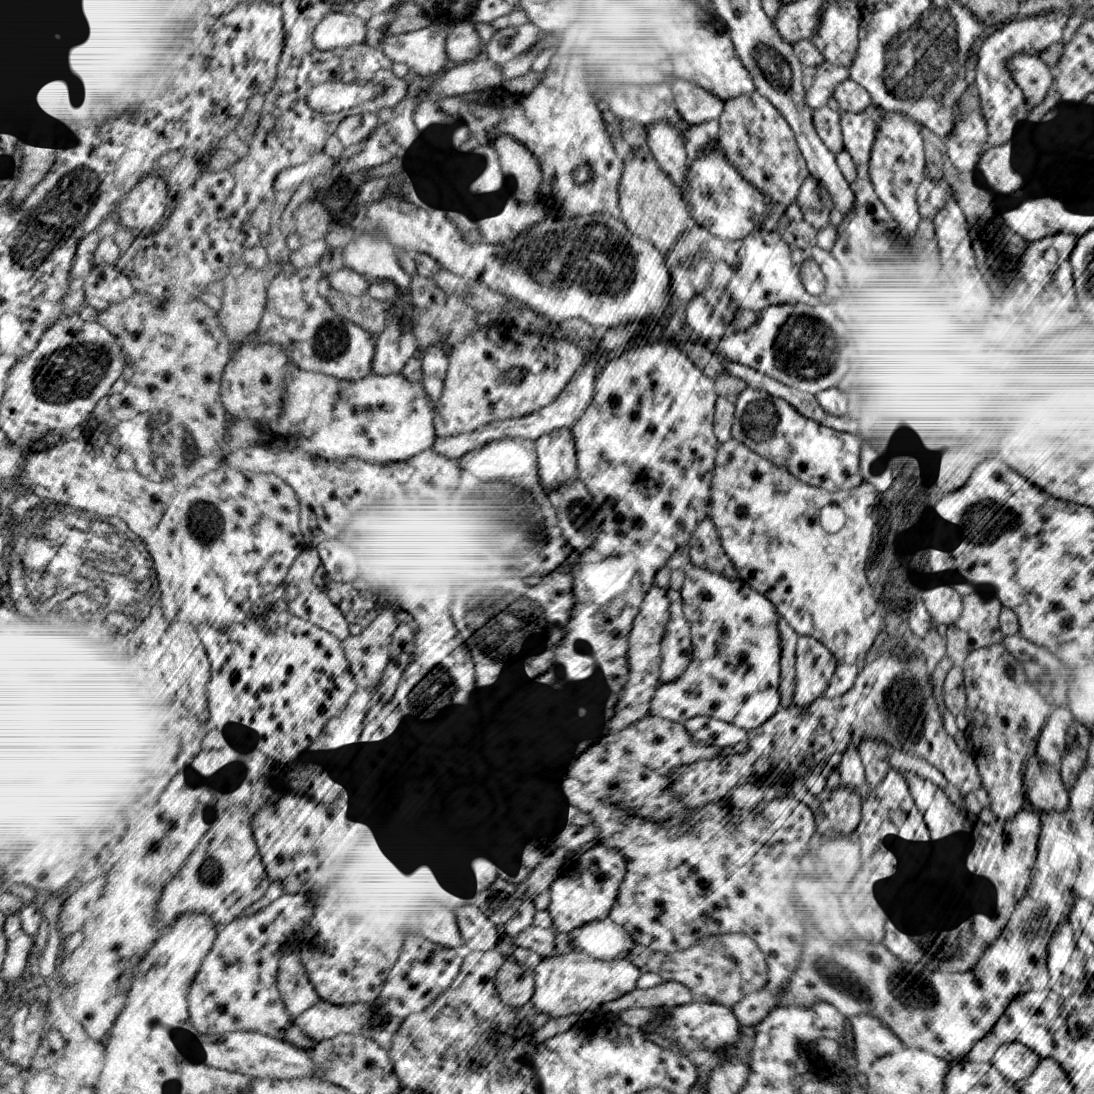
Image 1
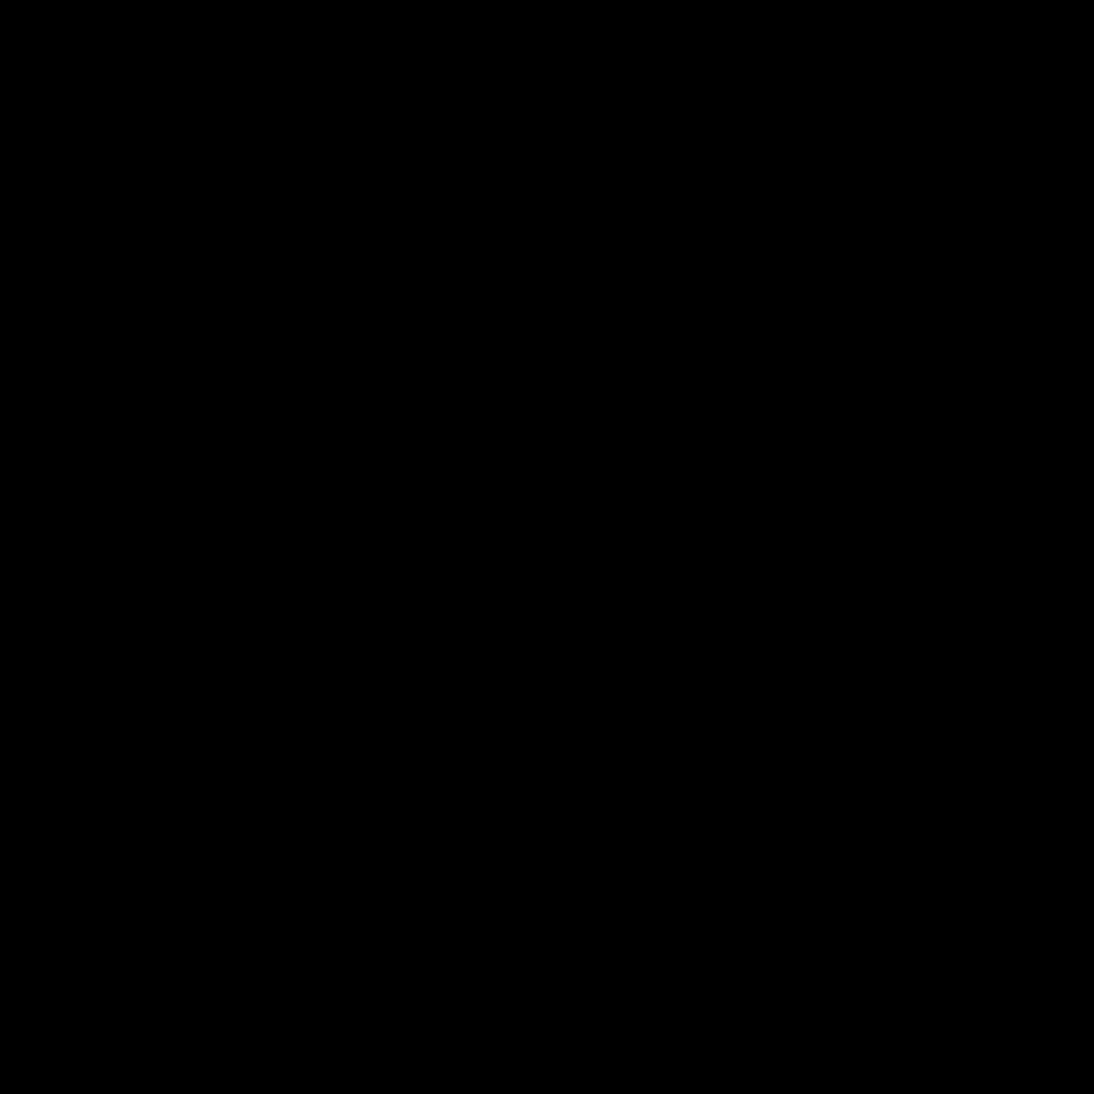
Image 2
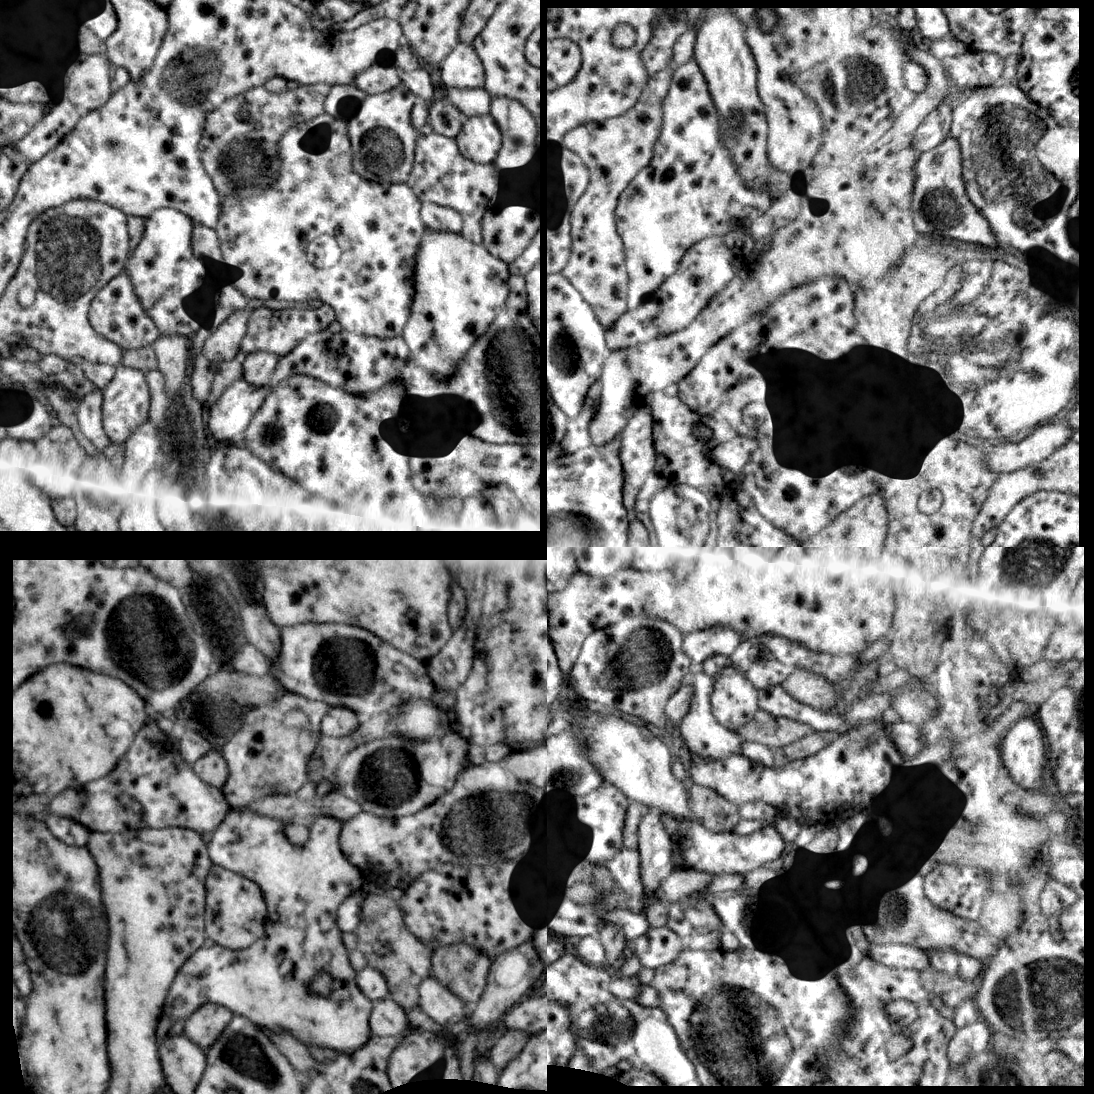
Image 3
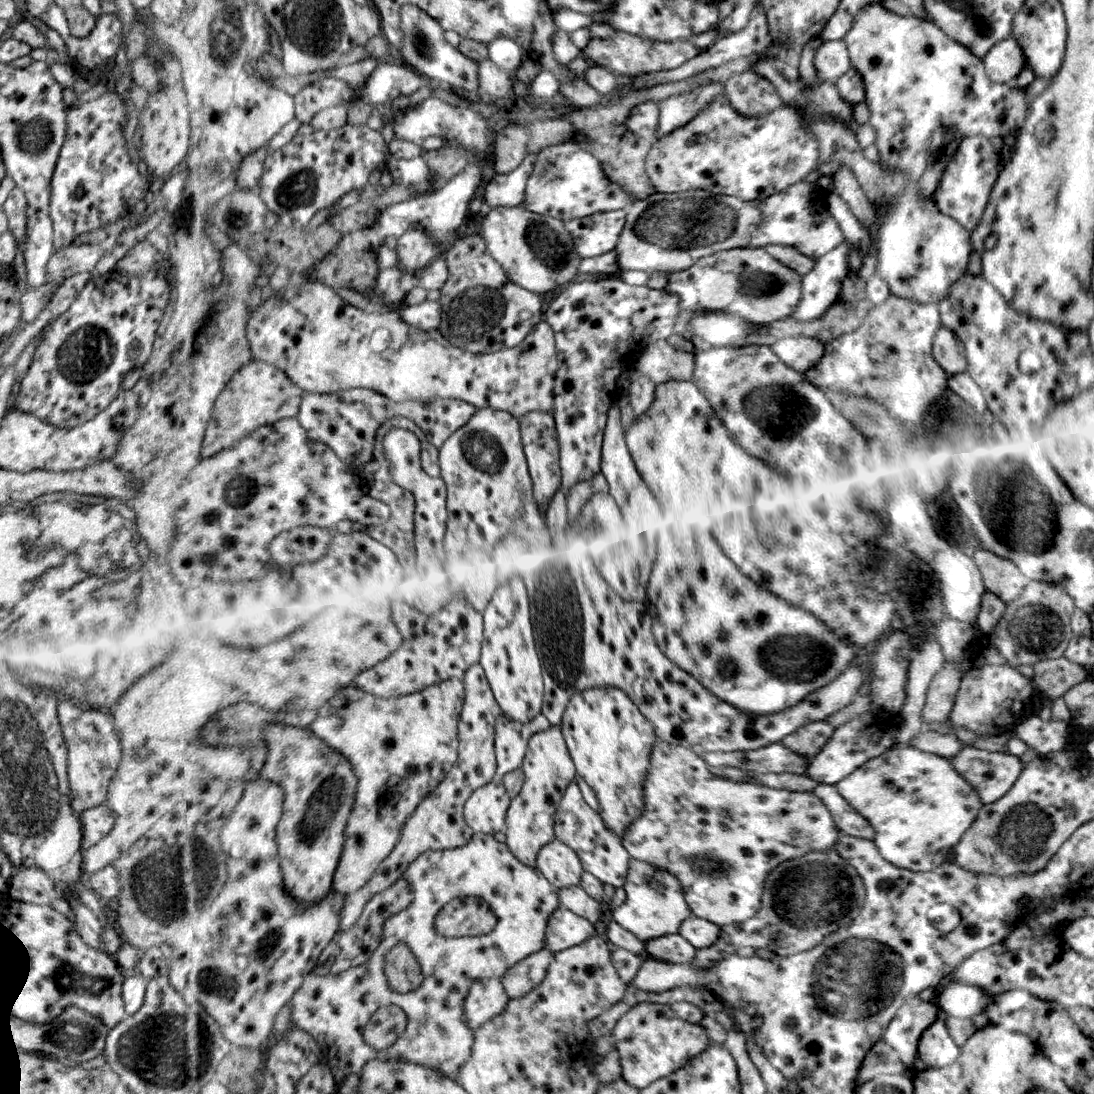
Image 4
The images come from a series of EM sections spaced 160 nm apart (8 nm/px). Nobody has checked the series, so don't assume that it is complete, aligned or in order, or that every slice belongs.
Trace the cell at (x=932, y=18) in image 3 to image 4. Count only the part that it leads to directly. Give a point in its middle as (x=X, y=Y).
(x=7, y=759)

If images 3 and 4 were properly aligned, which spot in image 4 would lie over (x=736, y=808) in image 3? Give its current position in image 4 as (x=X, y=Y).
(x=420, y=157)

